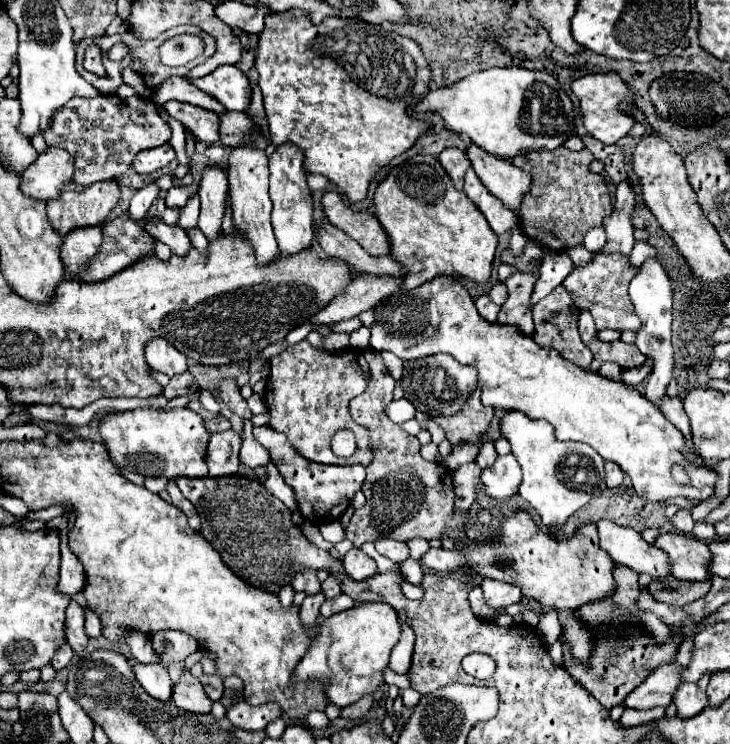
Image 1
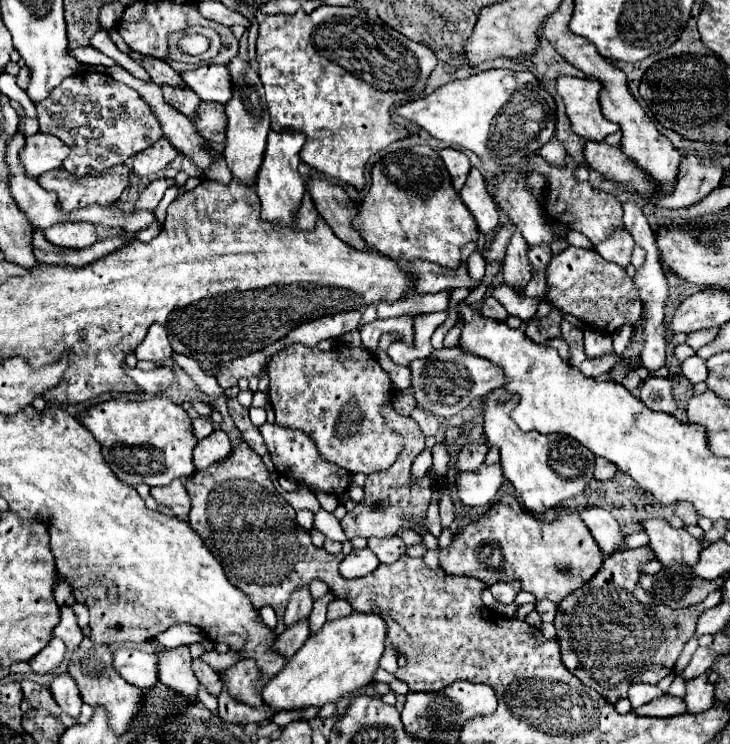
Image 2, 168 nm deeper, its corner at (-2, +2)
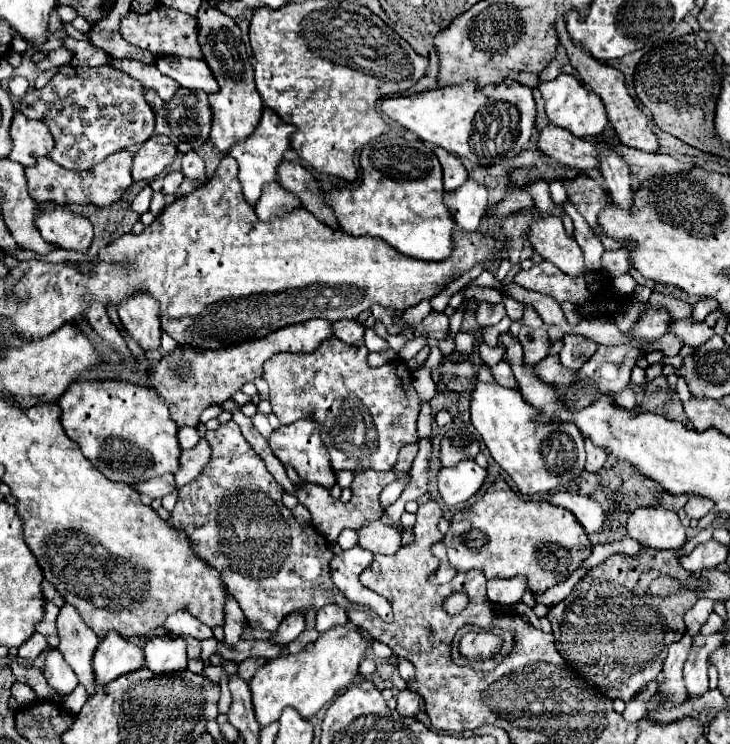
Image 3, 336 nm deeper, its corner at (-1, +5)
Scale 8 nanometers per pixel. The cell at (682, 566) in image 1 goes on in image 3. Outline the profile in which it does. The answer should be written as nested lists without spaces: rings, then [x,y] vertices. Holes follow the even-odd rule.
[[[639,507],[629,515],[627,533],[651,549],[677,551],[685,545],[685,527],[675,511],[663,507]]]

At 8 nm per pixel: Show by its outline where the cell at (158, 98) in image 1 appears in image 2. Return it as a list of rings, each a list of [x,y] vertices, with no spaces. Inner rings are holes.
[[[130,52],[130,58],[132,58],[134,62],[138,62],[138,64],[150,74],[152,82],[156,82],[158,86],[162,86],[162,84],[172,84],[172,86],[184,88],[184,82],[182,82],[182,78],[180,78],[180,74],[178,74],[176,70],[172,70],[166,62],[154,58],[154,56],[142,56],[142,54],[138,54],[138,52]]]

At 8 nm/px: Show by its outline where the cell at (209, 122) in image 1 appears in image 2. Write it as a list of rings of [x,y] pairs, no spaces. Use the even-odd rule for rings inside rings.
[[[164,86],[164,100],[174,106],[178,112],[182,112],[184,116],[192,118],[196,106],[200,104],[200,98],[190,90],[190,88],[172,88],[172,86]]]

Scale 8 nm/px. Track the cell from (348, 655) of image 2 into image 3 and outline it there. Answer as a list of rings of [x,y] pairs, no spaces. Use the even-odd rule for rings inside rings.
[[[337,625],[321,633],[311,649],[303,649],[297,655],[277,657],[275,661],[267,661],[249,683],[257,721],[265,727],[277,721],[285,707],[297,709],[297,713],[305,719],[313,717],[325,703],[335,699],[335,693],[341,693],[357,679],[359,663],[365,659],[367,647],[369,641],[361,629],[353,625]]]

